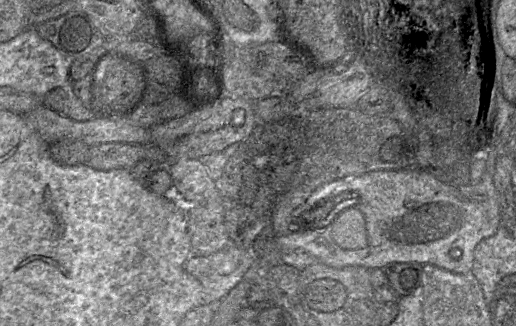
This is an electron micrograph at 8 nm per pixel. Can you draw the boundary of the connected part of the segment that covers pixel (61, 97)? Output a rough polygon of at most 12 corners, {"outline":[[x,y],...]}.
{"outline":[[71,85],[58,87],[42,105],[74,121],[93,119]]}

